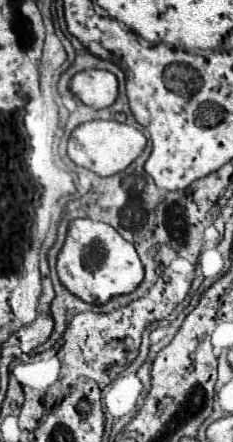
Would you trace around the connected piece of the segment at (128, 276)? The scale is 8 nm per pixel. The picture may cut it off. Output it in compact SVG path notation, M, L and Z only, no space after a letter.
M76 218L68 226L66 242L58 254L58 278L78 298L90 304L106 304L116 294L130 294L144 278L136 248L126 242L110 224Z

